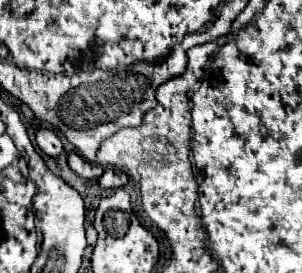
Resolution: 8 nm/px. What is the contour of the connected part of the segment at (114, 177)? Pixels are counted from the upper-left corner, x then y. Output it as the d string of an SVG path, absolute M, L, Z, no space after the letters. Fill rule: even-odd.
M107 169L99 179L99 185L103 189L119 189L127 183L127 175L123 171L115 171L115 169Z

